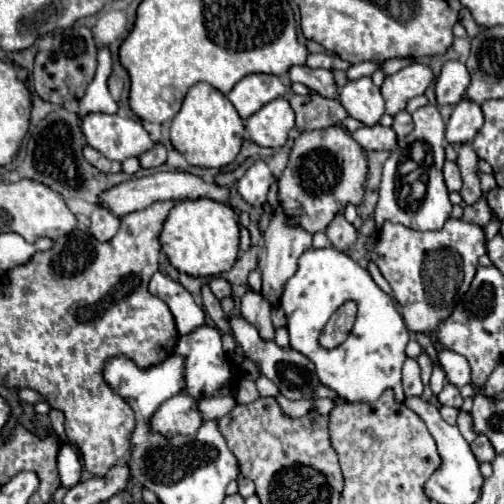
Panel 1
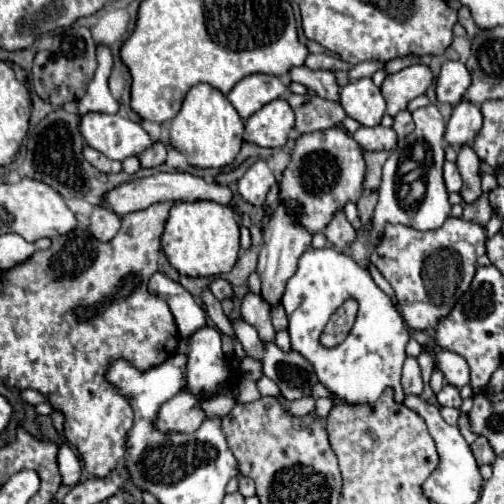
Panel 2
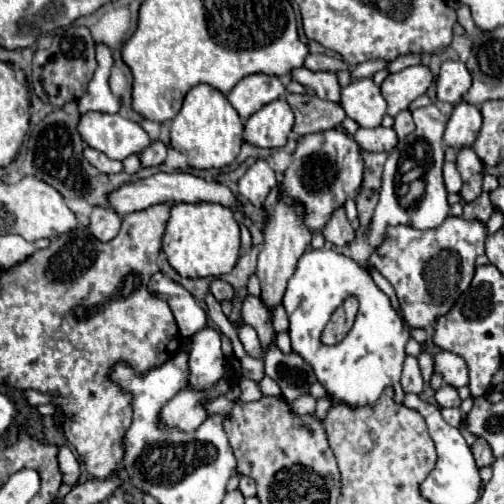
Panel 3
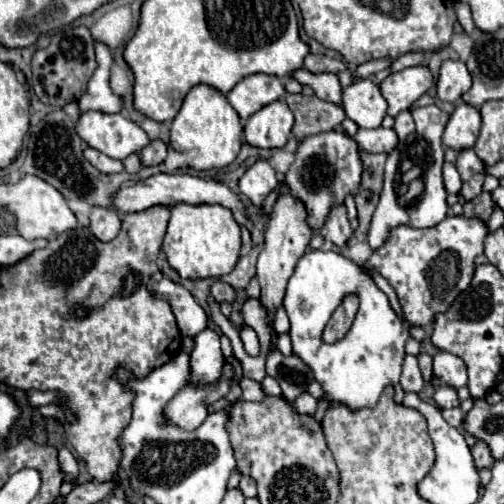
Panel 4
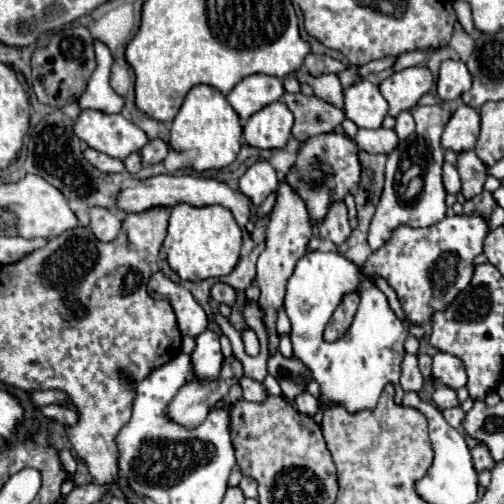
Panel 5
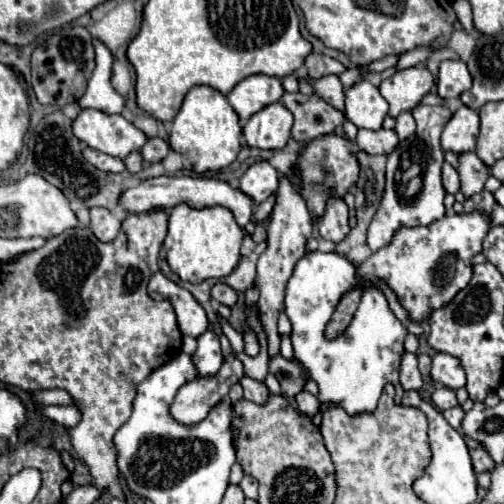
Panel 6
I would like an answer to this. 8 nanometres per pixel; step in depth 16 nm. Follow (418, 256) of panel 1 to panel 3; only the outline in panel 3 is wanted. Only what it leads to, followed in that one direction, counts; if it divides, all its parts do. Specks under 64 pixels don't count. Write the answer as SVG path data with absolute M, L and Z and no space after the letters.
M448 216L440 226L416 230L410 226L392 226L388 236L368 258L368 268L376 268L396 290L402 316L410 328L434 326L440 314L446 314L456 296L464 292L476 270L476 256L484 254L488 232L480 220Z

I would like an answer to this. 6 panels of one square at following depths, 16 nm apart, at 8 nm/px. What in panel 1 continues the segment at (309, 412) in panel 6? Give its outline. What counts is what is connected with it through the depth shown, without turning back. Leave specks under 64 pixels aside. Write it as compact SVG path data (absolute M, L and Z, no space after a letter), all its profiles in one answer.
M278 396L276 400L280 402L282 410L284 410L288 416L292 416L292 418L306 416L308 412L314 410L314 400L294 400L294 402L292 402L292 400L286 400L284 396Z

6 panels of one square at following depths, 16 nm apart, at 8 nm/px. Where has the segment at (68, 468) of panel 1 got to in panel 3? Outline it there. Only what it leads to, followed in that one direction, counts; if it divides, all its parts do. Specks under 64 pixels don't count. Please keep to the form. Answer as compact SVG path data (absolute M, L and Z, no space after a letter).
M68 446L60 448L58 462L60 462L60 470L64 474L64 482L66 484L76 484L76 480L80 476L80 466L78 466L78 460L76 460L74 452Z

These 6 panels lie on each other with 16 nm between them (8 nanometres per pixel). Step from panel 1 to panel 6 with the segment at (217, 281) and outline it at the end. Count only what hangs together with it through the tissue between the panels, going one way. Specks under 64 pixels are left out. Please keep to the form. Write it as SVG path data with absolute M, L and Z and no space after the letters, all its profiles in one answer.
M216 284L216 286L212 288L212 298L214 298L218 304L224 304L224 306L228 306L228 308L232 308L232 306L236 304L236 300L238 300L236 292L232 292L232 288L228 288L226 284Z

